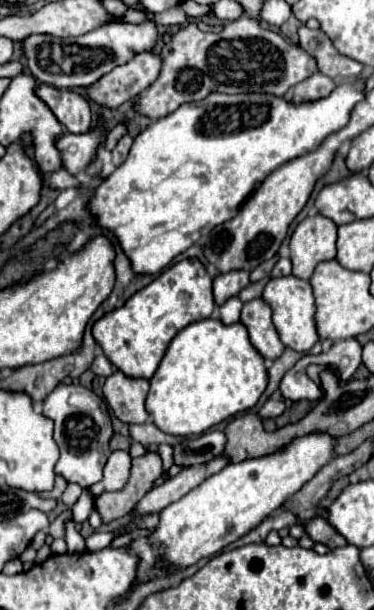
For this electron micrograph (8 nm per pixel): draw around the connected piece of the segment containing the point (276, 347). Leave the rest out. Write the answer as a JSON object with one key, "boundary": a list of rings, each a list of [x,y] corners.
{"boundary":[[[262,299],[244,303],[240,323],[246,327],[254,349],[264,359],[278,359],[284,353],[284,345],[278,333],[274,333],[274,323],[270,321],[270,309],[262,305]]]}

